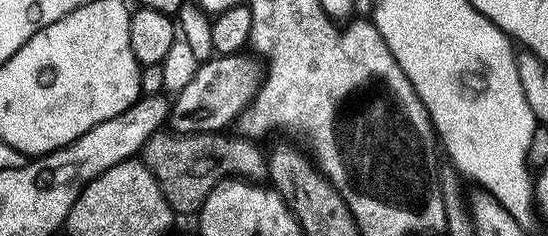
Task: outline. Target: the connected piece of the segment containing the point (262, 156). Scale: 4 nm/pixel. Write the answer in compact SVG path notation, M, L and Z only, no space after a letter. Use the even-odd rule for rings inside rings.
M160 131L151 139L149 139L147 145L145 145L142 154L141 160L144 165L147 166L149 171L153 171L153 179L157 179L157 183L161 187L161 191L165 195L165 199L169 203L171 210L176 213L176 215L183 215L183 213L191 213L191 215L198 214L199 210L203 208L203 204L209 199L209 195L218 187L221 183L226 181L249 181L252 183L263 183L268 180L269 177L269 157L266 152L262 153L258 149L256 142L251 139L246 139L245 137L239 135L234 135L235 137L227 137L231 135L224 135L223 133L177 133L174 131Z

